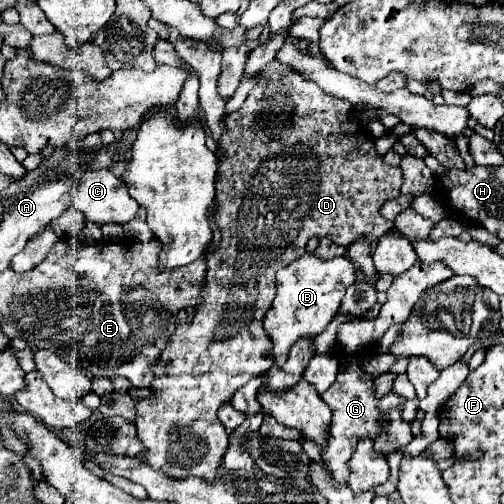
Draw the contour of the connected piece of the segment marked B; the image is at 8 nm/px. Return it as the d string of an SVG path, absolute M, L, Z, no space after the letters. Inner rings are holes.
M304 254L276 274L276 298L264 316L264 330L276 346L274 362L284 364L290 346L298 338L314 338L336 316L340 300L350 284L356 282L356 266L346 256L320 260L314 254Z

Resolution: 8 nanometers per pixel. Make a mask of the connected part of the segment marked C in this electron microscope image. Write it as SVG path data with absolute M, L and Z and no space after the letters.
M88 168L88 170L84 170L82 176L74 178L72 194L74 194L76 208L84 214L84 218L86 220L92 220L92 222L96 222L100 226L102 224L108 224L108 222L126 224L138 212L138 202L134 198L130 198L126 184L120 182L108 168L102 168L102 170Z

